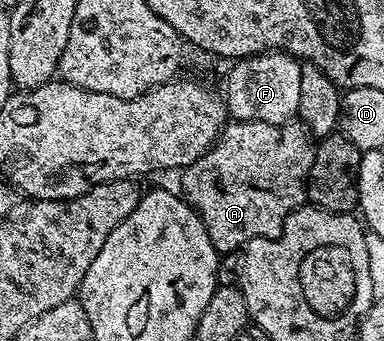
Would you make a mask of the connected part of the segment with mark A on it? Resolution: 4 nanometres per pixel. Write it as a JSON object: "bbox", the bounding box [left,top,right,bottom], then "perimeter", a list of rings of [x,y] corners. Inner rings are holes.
{"bbox":[181,119,315,253],"perimeter":[[[241,119],[228,124],[215,146],[181,171],[181,194],[199,213],[220,253],[238,252],[251,239],[274,239],[282,233],[283,222],[307,198],[307,174],[315,156],[313,136],[302,122],[269,125]]]}

